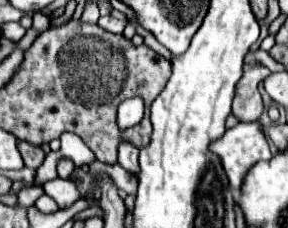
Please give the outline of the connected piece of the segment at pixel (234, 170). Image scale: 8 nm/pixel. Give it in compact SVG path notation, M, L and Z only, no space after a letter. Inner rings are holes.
M238 123L236 127L228 129L218 141L214 141L210 145L210 151L220 157L234 199L238 199L242 179L252 163L272 157L268 141L258 123Z

